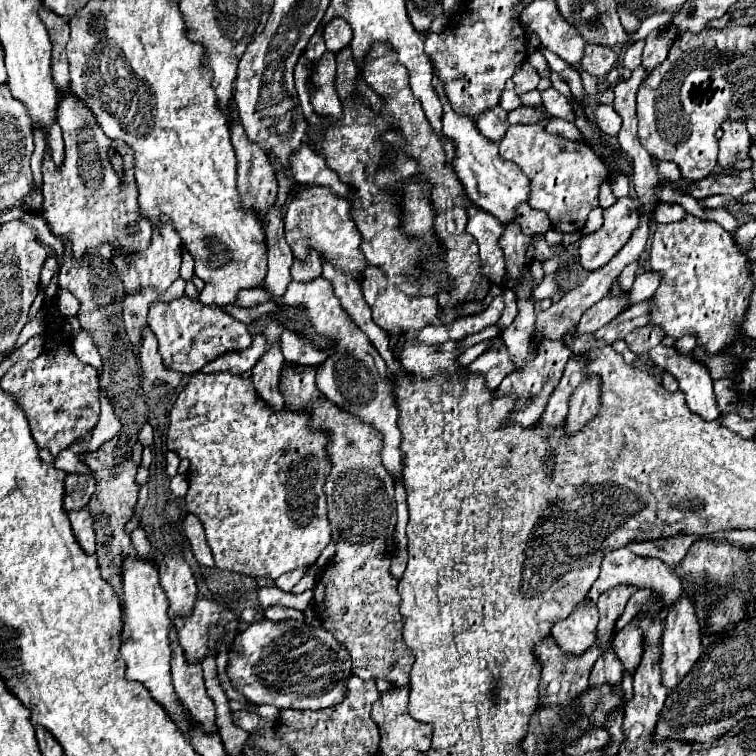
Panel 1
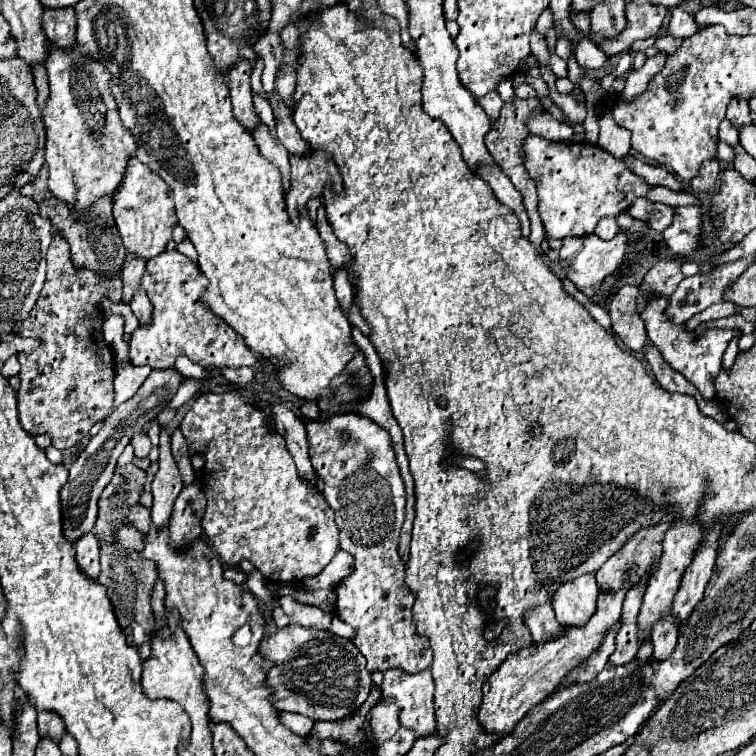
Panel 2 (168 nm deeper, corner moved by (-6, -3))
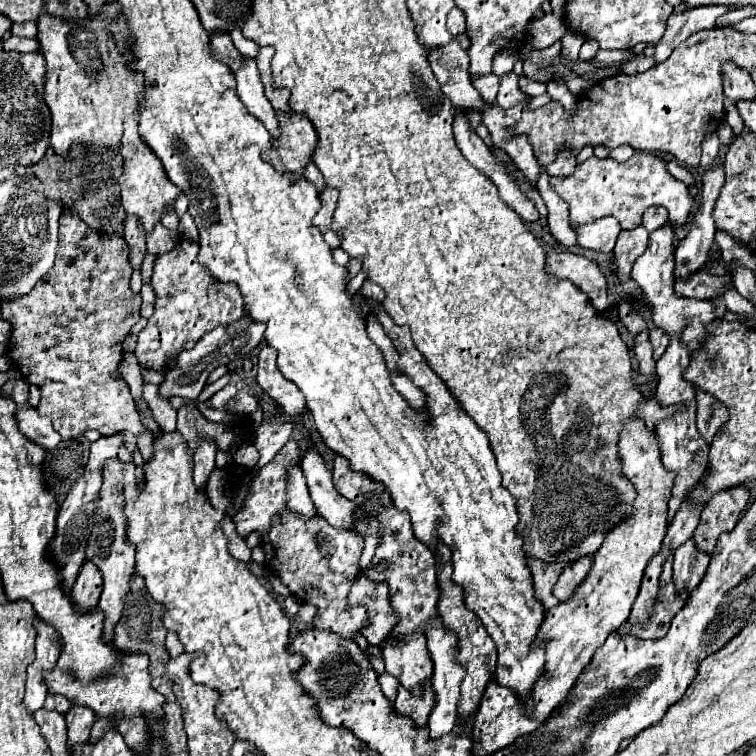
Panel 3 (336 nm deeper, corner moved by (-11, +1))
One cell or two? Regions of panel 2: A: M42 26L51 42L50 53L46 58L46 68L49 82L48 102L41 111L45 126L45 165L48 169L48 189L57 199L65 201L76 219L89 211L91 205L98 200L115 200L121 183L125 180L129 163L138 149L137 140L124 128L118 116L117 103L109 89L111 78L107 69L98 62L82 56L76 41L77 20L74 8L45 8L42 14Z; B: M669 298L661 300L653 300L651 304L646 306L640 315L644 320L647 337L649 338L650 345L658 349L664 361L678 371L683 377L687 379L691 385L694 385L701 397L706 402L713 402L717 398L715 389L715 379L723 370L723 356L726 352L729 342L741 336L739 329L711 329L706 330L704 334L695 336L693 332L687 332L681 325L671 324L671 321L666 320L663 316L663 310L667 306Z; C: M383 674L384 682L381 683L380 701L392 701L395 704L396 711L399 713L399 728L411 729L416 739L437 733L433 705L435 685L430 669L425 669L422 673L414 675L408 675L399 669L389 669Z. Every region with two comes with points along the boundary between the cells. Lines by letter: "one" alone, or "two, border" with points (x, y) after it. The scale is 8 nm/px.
A: two, border (51, 44), (58, 46), (64, 51), (68, 51), (75, 46)
B: one
C: one

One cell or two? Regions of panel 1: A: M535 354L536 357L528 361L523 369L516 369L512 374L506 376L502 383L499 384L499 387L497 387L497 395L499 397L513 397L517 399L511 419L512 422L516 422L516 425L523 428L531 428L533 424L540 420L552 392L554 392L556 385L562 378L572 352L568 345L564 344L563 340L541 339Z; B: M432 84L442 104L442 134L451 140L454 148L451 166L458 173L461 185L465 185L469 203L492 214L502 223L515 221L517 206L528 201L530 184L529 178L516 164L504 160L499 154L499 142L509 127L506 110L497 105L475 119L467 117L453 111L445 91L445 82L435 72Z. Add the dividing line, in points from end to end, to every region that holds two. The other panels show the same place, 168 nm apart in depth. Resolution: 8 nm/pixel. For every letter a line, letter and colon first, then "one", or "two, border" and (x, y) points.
A: one
B: two, border (475, 119), (476, 128), (486, 137), (498, 143)

